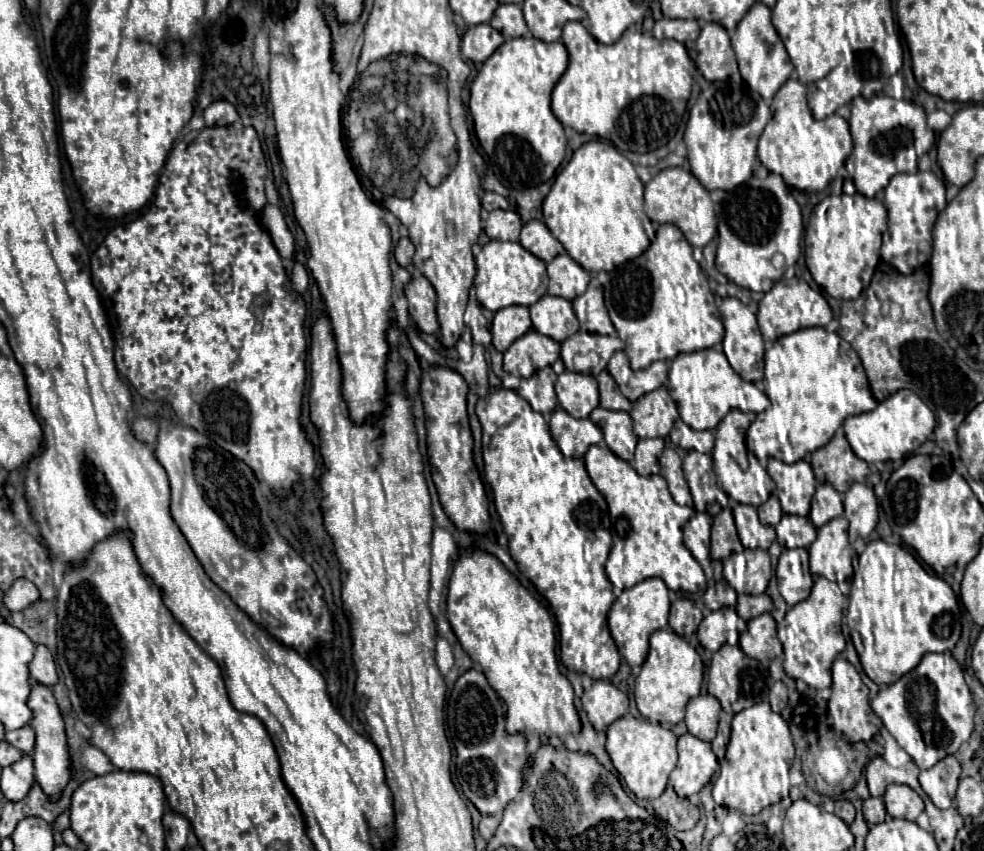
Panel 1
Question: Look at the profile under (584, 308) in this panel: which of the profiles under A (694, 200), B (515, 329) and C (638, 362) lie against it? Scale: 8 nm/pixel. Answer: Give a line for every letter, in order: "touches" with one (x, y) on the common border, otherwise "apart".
A: apart
B: apart
C: touches (608, 312)

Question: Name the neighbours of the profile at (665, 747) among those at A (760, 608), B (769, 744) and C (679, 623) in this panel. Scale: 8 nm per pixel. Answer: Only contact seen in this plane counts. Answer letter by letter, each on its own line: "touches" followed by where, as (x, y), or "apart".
A: apart
B: apart
C: apart

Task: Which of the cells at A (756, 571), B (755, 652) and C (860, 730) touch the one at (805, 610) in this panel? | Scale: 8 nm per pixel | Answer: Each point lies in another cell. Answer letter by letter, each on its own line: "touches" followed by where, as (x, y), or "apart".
A: apart
B: touches (778, 640)
C: touches (831, 670)

